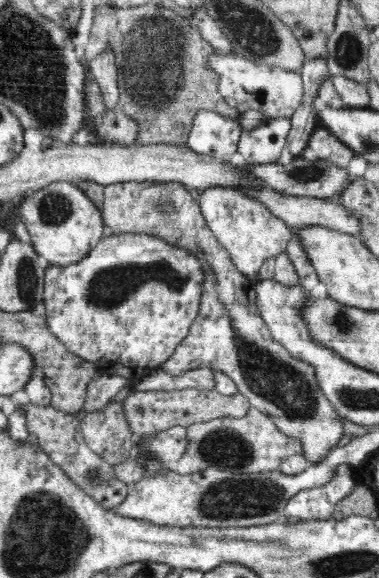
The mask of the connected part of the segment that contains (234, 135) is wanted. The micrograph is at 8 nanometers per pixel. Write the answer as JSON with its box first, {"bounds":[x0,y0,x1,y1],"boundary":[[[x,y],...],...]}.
{"bounds":[187,111,242,163],"boundary":[[[198,111],[187,146],[222,163],[230,163],[232,156],[238,152],[242,132],[238,119],[227,118],[218,112]]]}

